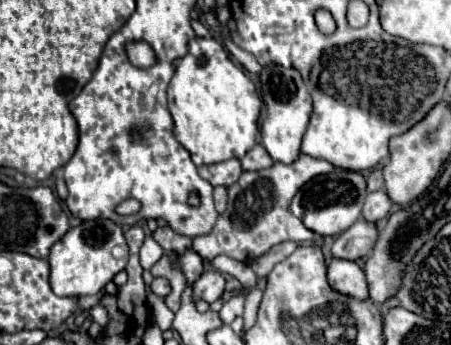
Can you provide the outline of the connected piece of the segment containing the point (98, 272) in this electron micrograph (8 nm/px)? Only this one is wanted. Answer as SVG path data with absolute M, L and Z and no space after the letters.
M100 218L70 228L50 250L50 286L58 296L98 294L128 262L128 244L120 224Z

